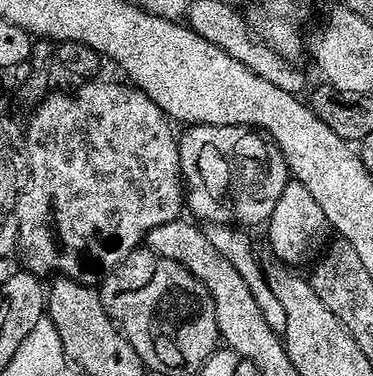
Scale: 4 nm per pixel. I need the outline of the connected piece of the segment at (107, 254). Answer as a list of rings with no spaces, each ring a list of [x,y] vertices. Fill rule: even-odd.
[[[92,78],[76,93],[49,91],[44,101],[37,104],[31,113],[32,121],[26,124],[26,159],[28,162],[27,175],[32,176],[32,189],[27,189],[25,203],[19,209],[20,235],[18,237],[18,257],[25,269],[41,278],[67,278],[78,280],[82,284],[91,285],[92,275],[107,273],[122,263],[132,252],[137,251],[147,241],[150,230],[158,226],[166,226],[166,222],[177,219],[186,204],[186,188],[180,175],[180,145],[177,133],[172,133],[173,125],[161,108],[153,102],[145,92],[135,86],[124,84],[107,84],[104,78]]]

